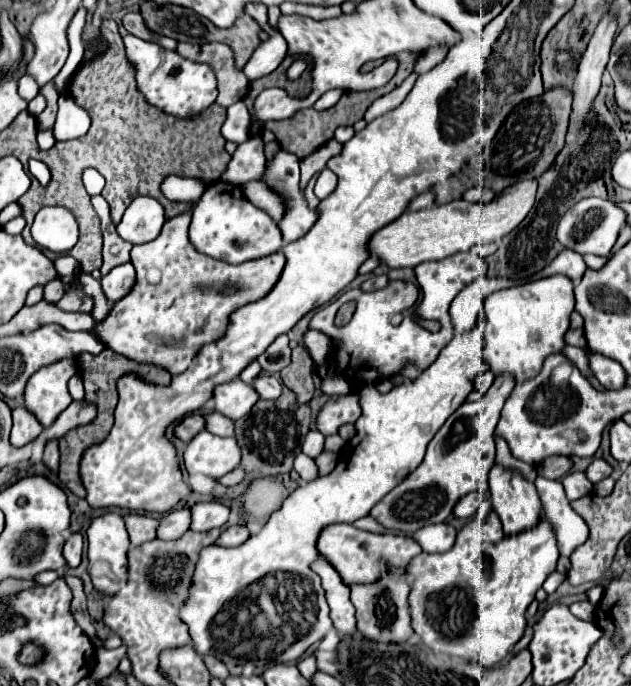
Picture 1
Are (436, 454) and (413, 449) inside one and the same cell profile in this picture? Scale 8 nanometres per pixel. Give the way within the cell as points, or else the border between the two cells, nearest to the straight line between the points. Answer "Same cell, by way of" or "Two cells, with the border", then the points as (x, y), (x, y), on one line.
Two cells, with the border (370, 515), (372, 508), (422, 463), (430, 440), (434, 438), (436, 432), (444, 425), (444, 422), (466, 401)

